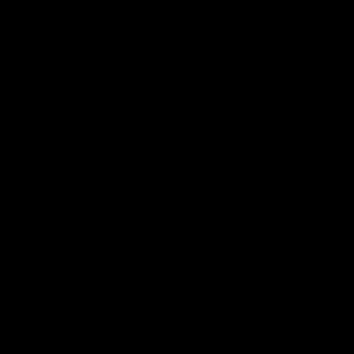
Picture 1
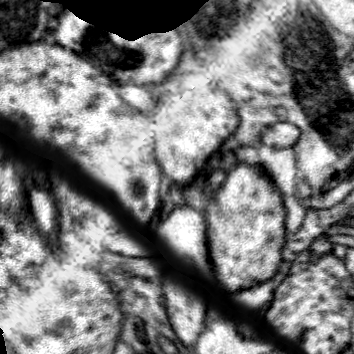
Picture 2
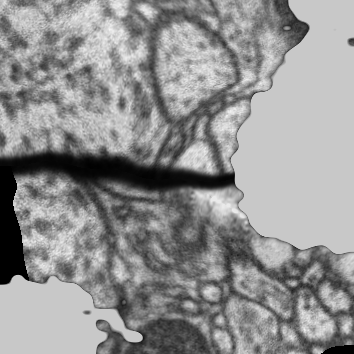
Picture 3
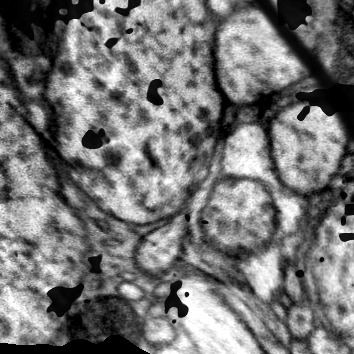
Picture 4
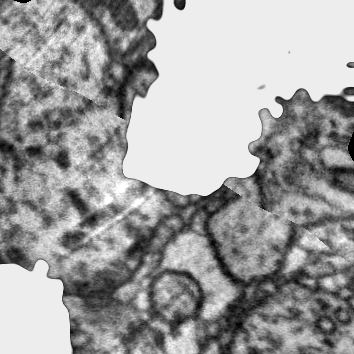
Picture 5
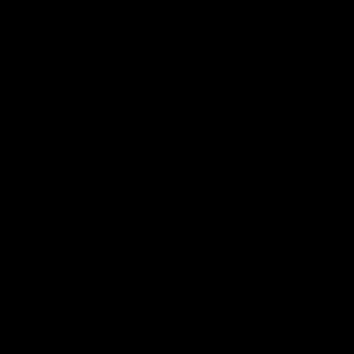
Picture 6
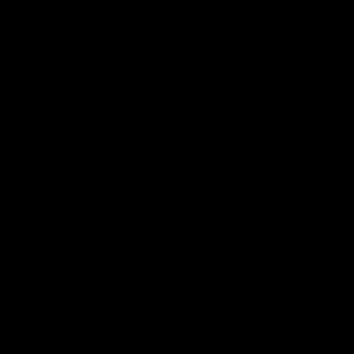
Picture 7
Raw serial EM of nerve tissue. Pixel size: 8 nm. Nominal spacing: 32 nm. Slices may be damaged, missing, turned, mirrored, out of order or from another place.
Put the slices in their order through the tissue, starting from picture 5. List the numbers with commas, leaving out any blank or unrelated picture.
5, 3, 4, 2

